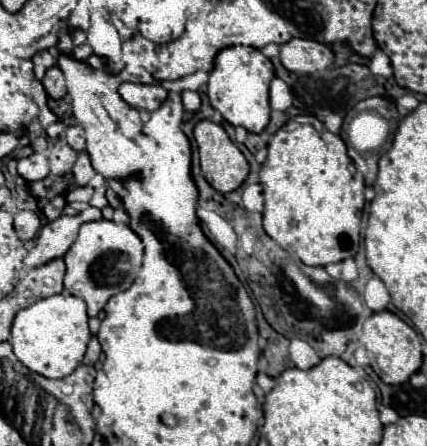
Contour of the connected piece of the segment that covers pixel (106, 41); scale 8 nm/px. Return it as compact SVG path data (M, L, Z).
M92 21L92 27L86 31L86 35L88 35L88 43L94 47L94 53L110 59L110 65L108 65L110 71L120 71L124 67L124 63L120 61L122 39L120 39L118 27L112 21L106 21L106 23Z

